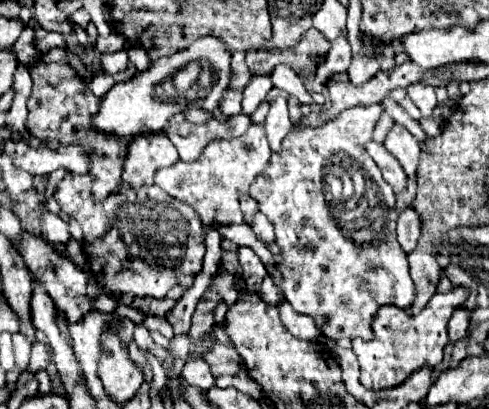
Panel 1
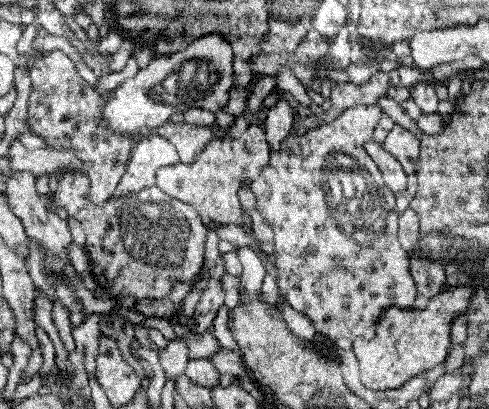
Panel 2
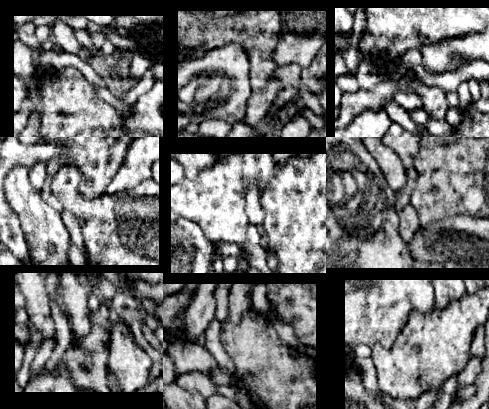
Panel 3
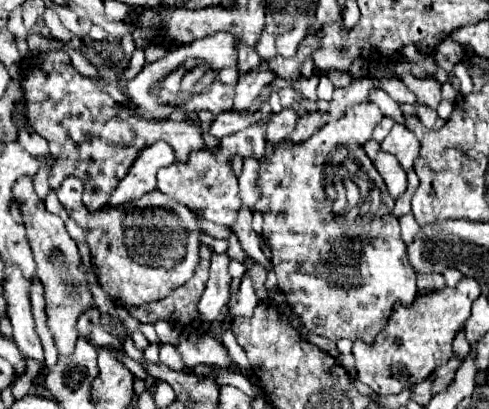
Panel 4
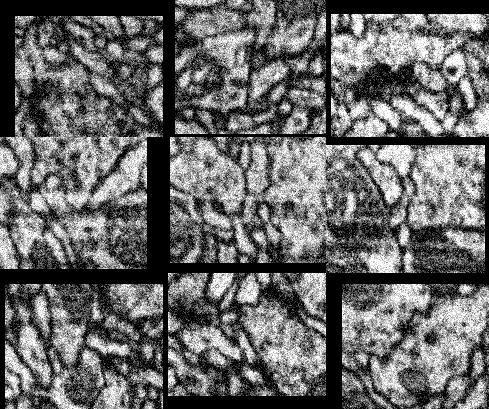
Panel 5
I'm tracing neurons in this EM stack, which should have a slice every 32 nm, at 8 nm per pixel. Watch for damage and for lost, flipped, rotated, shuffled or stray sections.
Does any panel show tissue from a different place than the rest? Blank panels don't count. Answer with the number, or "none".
none

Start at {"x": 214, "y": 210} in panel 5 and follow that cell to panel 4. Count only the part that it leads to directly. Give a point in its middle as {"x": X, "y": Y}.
{"x": 215, "y": 231}

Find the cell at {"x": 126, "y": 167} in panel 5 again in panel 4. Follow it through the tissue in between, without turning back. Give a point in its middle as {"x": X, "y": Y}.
{"x": 142, "y": 179}

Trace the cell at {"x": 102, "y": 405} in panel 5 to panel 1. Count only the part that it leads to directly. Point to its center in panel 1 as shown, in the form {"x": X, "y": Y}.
{"x": 121, "y": 378}

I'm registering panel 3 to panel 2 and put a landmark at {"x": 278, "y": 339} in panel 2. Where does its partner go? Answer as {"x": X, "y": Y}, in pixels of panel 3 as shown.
{"x": 267, "y": 350}

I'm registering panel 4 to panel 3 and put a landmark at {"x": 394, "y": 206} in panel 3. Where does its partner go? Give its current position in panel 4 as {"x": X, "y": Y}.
{"x": 394, "y": 211}

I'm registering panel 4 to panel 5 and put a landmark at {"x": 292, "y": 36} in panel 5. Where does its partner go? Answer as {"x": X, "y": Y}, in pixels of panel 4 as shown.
{"x": 281, "y": 39}

